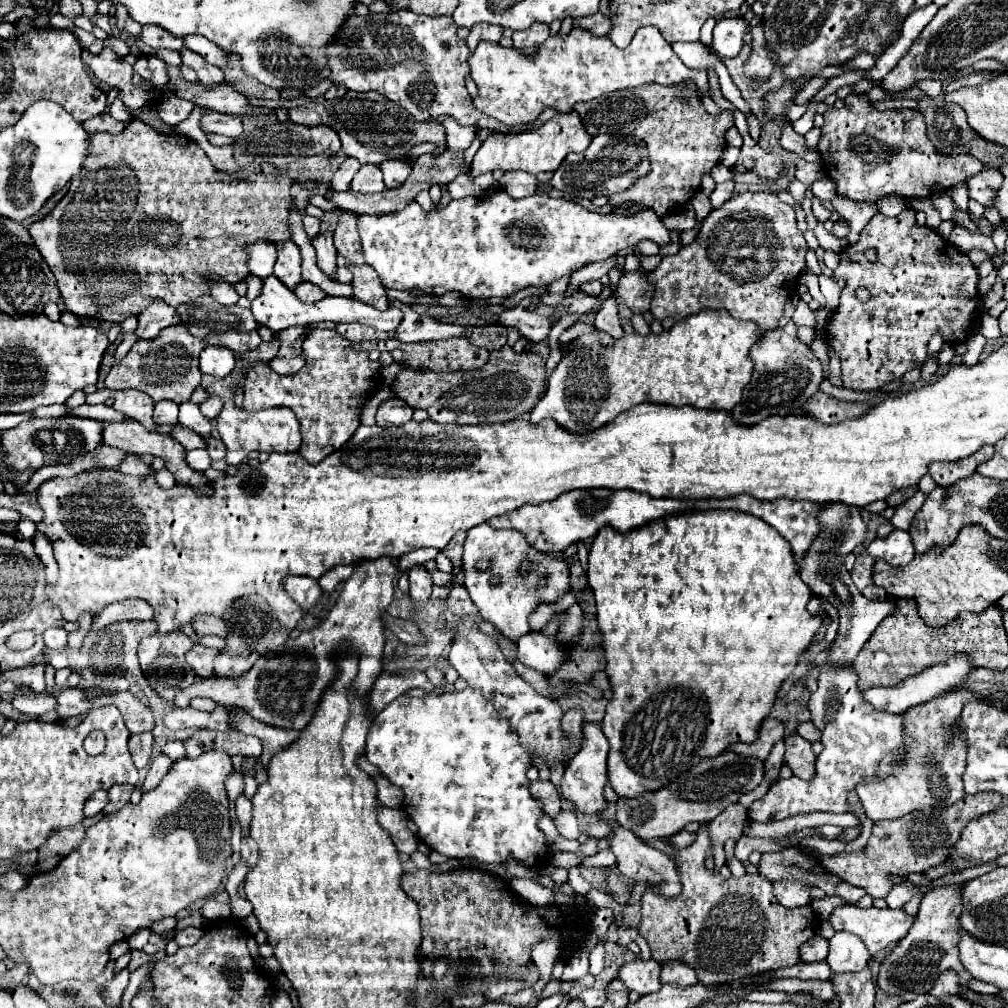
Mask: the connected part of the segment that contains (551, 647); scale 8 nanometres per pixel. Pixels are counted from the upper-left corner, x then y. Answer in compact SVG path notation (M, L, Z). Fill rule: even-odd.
M529 632L517 640L519 658L525 666L549 676L565 662L563 646L541 632Z

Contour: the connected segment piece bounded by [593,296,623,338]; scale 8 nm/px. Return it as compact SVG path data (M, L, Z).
M611 296L611 298L605 300L605 306L597 314L597 318L595 318L593 324L595 324L595 328L611 334L613 338L621 338L623 336L623 328L621 328L621 322L617 318L617 308L613 308L613 306L615 304L613 304L613 296Z

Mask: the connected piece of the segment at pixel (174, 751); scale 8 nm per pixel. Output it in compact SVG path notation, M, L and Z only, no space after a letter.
M182 741L168 742L166 745L163 746L162 753L169 756L172 761L176 761L177 759L186 756L186 750Z

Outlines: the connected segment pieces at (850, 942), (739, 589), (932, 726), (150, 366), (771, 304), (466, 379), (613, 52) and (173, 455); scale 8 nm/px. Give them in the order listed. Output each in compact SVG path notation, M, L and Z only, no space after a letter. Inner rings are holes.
M835 932L835 936L829 940L827 964L833 974L859 972L867 966L869 956L871 954L867 952L865 944L855 934Z
M709 510L665 516L625 534L613 530L611 526L605 526L595 536L595 542L589 550L587 580L593 588L597 602L597 626L603 638L601 646L605 650L607 660L605 672L613 688L613 698L607 704L605 718L601 724L603 734L607 736L611 746L607 762L609 782L619 796L627 798L635 798L643 792L653 792L671 784L671 780L677 780L683 772L687 772L687 768L693 768L699 760L715 758L735 742L755 742L761 722L769 716L781 684L785 682L785 678L791 676L793 668L799 662L799 656L811 644L813 636L823 624L821 616L811 616L807 612L807 602L813 594L809 586L805 586L799 578L789 542L761 518L755 518L751 514L739 514L735 510Z
M957 690L941 698L929 700L927 704L915 706L903 714L909 736L907 756L903 764L895 768L893 776L883 782L857 786L857 796L869 820L879 822L885 818L899 818L915 810L947 808L965 796L961 778L965 768L967 746L961 732L957 732L957 720L963 710L963 704L969 700L983 700L983 696L969 690Z
M183 324L169 326L159 332L153 340L137 340L129 354L111 368L111 372L105 378L105 386L109 390L141 390L149 394L155 402L159 400L173 400L177 404L183 404L191 398L193 390L201 384L201 372L199 372L199 352L205 348L205 342L201 338L195 338L187 332Z
M743 192L729 198L721 208L711 210L703 220L701 232L697 238L679 250L675 256L667 256L661 264L649 274L649 282L655 288L655 296L651 302L651 314L655 320L663 322L665 318L673 318L675 322L685 320L701 310L727 310L737 320L751 320L759 328L757 340L769 330L779 326L779 318L783 316L783 306L787 298L797 292L799 276L805 270L805 254L807 242L797 228L795 210L781 202L777 194L772 192Z
M503 346L491 352L489 362L479 370L467 372L415 372L403 368L391 390L403 398L409 406L421 408L433 422L455 422L455 424L489 424L489 422L511 422L517 416L529 412L539 398L545 384L545 362L533 352L515 354L511 346Z
M653 26L639 28L631 44L623 50L619 50L607 36L593 36L581 28L573 28L567 36L551 36L535 56L525 56L515 48L503 48L493 42L481 42L469 56L469 66L471 72L475 72L475 84L479 88L475 108L505 126L529 124L545 108L555 108L557 112L567 114L579 102L589 102L615 90L637 88L651 82L671 86L693 80L703 92L705 110L713 116L723 112L723 108L707 96L707 73L689 70Z
M127 420L123 424L109 424L109 422L103 422L105 430L103 430L103 442L107 446L113 446L113 448L119 448L123 450L125 454L151 454L151 456L157 456L165 462L165 468L175 476L175 480L179 484L189 484L191 488L195 488L195 492L199 494L211 494L211 484L209 480L201 474L201 472L195 472L187 466L185 462L185 448L173 438L173 436L163 436L163 434L157 434L157 432L151 432L147 428L143 428L139 422L135 420Z

